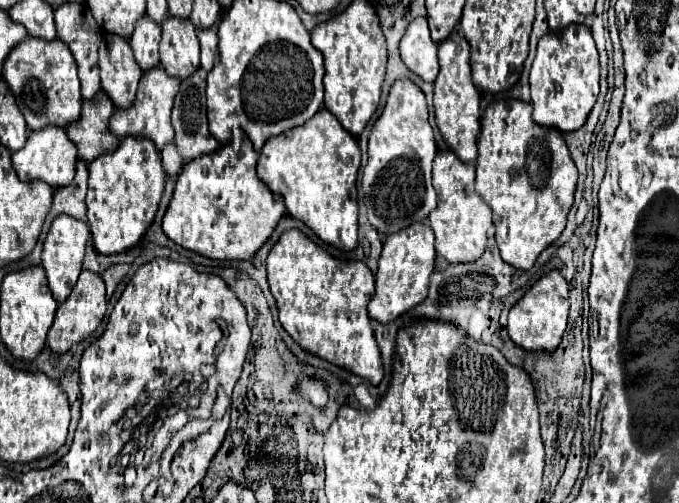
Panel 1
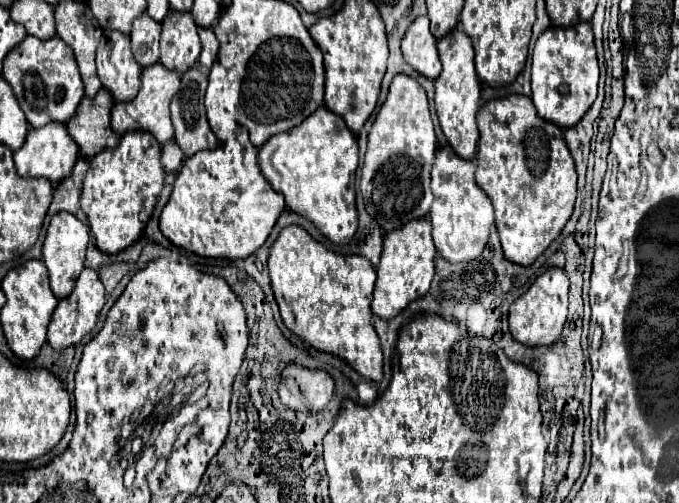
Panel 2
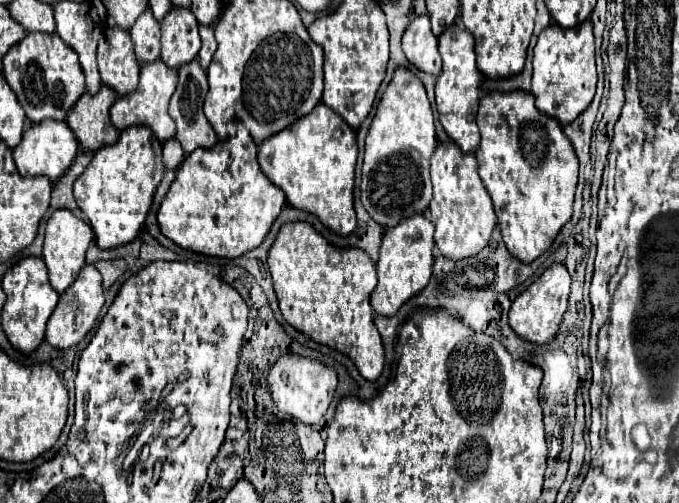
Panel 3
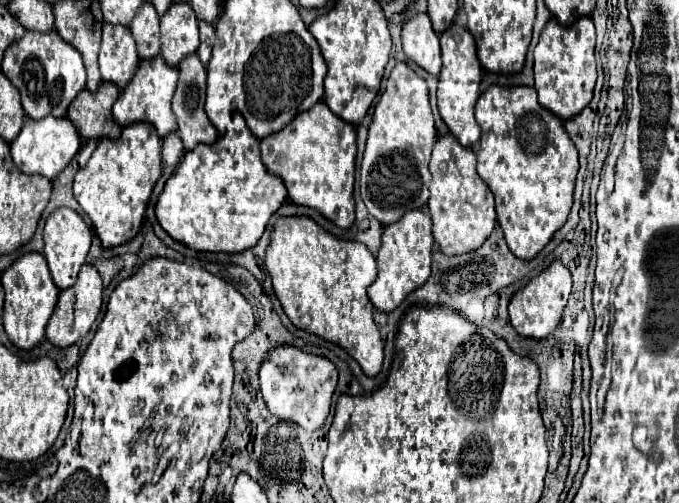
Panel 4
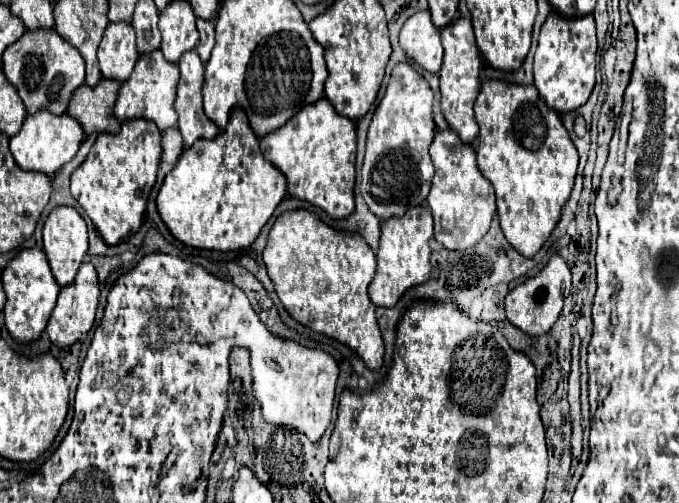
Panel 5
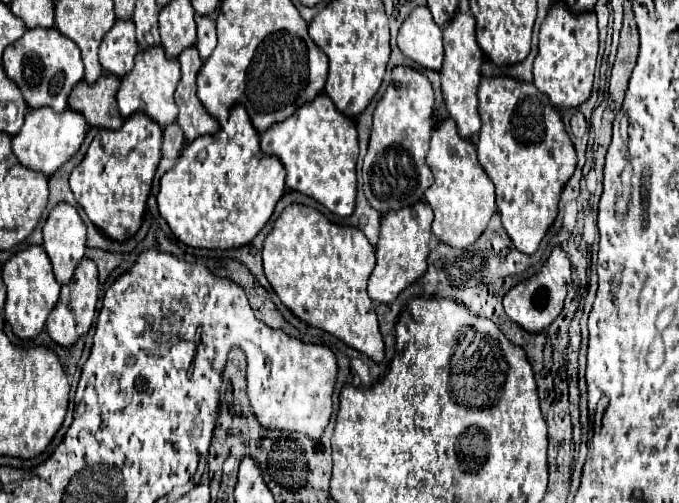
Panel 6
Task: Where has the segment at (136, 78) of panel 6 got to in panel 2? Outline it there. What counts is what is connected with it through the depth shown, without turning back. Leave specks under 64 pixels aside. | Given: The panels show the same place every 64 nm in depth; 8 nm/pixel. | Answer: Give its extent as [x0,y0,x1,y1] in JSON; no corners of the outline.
[110,62,180,144]

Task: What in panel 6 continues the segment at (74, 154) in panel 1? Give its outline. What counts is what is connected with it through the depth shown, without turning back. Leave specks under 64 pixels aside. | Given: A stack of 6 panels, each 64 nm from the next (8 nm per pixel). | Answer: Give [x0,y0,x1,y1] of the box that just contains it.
[12,108,88,176]

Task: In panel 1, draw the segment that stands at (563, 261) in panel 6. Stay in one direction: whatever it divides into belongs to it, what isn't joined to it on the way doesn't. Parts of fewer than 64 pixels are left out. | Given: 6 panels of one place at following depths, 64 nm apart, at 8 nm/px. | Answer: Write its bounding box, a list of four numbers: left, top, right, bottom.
[508,270,568,352]

